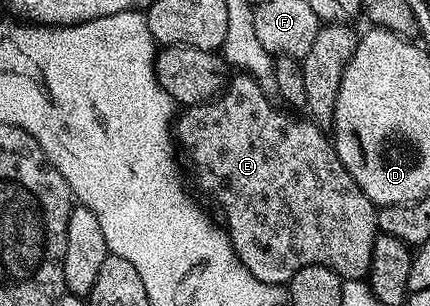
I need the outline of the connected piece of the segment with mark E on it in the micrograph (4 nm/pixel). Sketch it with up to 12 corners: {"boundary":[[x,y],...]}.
{"boundary":[[239,71],[178,114],[261,283],[366,278],[377,207]]}

